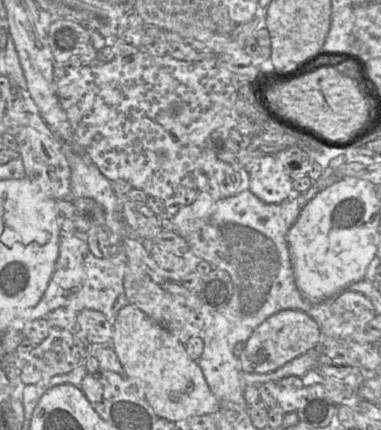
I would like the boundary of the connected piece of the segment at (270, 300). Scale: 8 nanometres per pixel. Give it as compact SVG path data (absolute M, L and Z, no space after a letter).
M344 156L332 159L322 176L313 183L311 188L301 194L293 194L281 204L267 204L258 199L249 190L244 190L236 196L214 200L209 194L199 192L195 201L182 206L174 216L175 231L182 236L190 247L190 255L195 260L205 260L215 268L229 273L232 279L232 298L229 304L213 315L208 329L202 334L204 341L203 353L197 363L211 392L224 407L241 405L248 407L243 396L244 385L241 378L239 358L233 354L238 342L246 342L252 333L270 316L283 310L298 310L308 314L317 324L322 324L332 304L332 299L313 303L307 300L298 290L287 241L287 234L298 219L304 207L321 191L331 186L331 174L346 163Z

